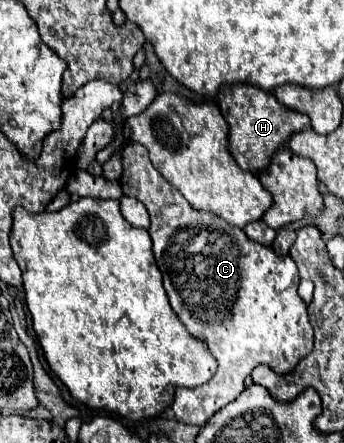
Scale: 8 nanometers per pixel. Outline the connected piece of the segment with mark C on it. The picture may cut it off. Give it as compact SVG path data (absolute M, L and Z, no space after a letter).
M128 141L122 149L122 177L124 195L142 201L150 213L150 237L154 243L154 257L164 275L164 289L170 305L186 329L204 341L208 351L218 361L218 369L210 381L194 389L176 389L172 411L178 421L186 425L204 425L218 409L232 403L244 391L244 379L256 365L270 365L276 373L290 373L298 361L314 347L314 333L308 323L306 303L298 295L298 269L290 257L278 257L270 247L252 241L242 229L234 229L224 219L196 211L184 201L178 189L160 177L144 145Z

